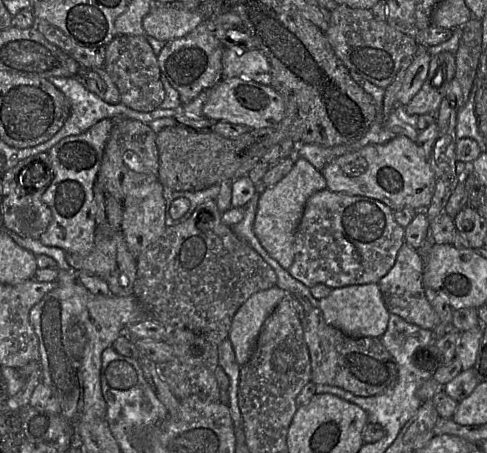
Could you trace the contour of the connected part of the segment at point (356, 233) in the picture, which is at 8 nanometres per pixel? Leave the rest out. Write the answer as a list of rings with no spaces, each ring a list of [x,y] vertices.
[[[328,188],[309,197],[296,230],[294,261],[288,272],[307,287],[325,284],[335,289],[350,285],[377,283],[394,266],[397,254],[405,243],[405,228],[394,218],[394,211],[384,203],[365,196],[337,193]]]

